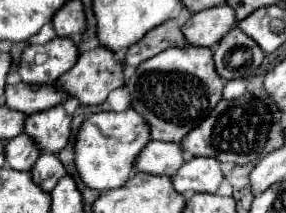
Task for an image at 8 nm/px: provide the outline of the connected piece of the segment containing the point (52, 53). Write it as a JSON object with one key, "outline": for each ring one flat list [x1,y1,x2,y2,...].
{"outline":[[55,37,45,45,29,45,19,61,19,75,31,85,53,85,77,63,77,45,71,39]]}

